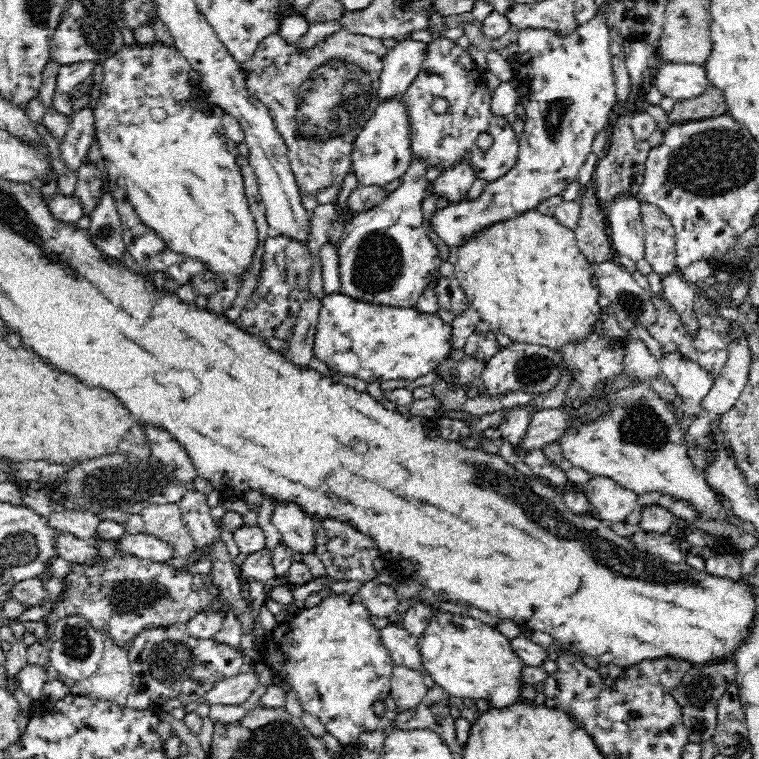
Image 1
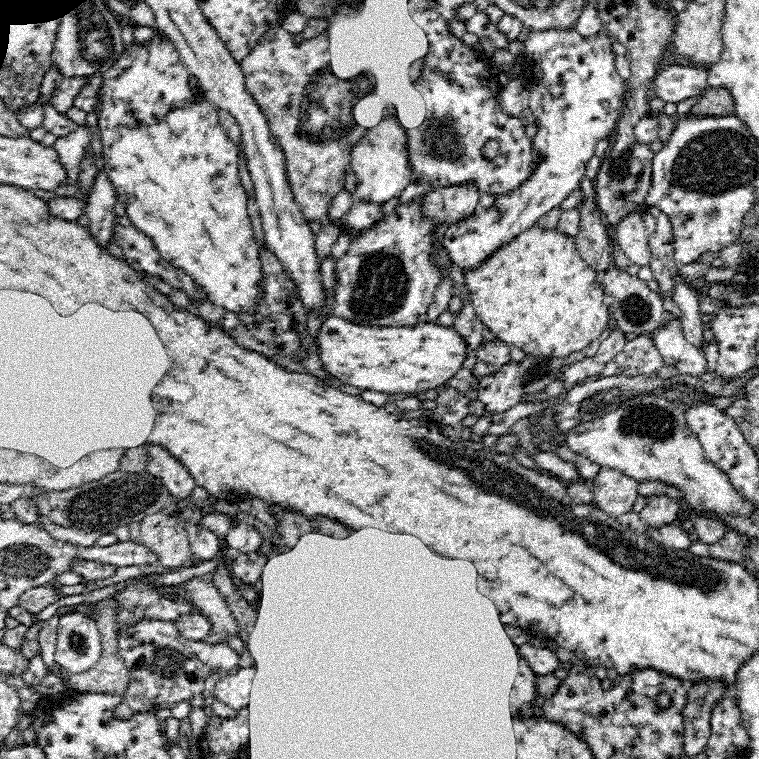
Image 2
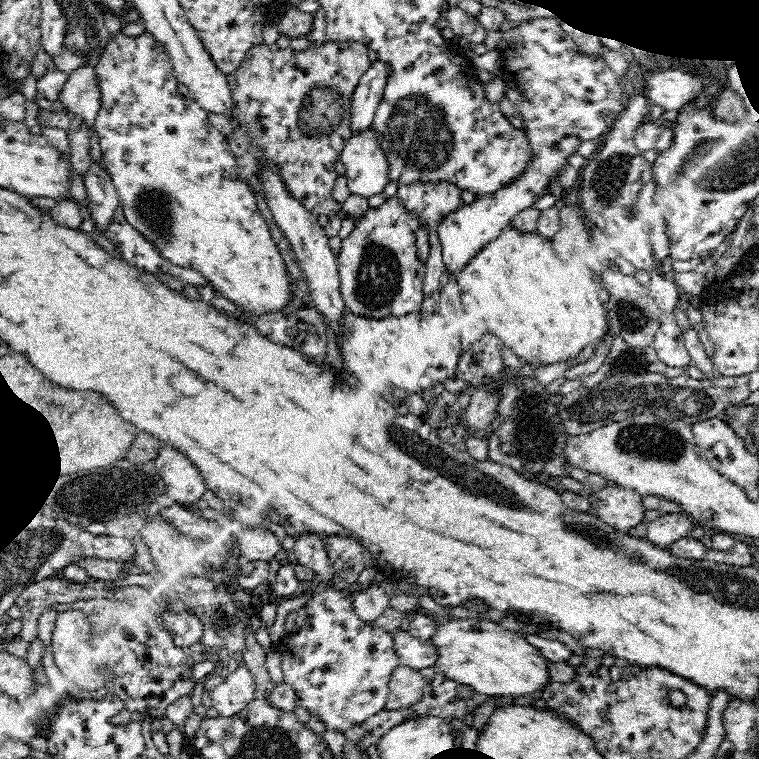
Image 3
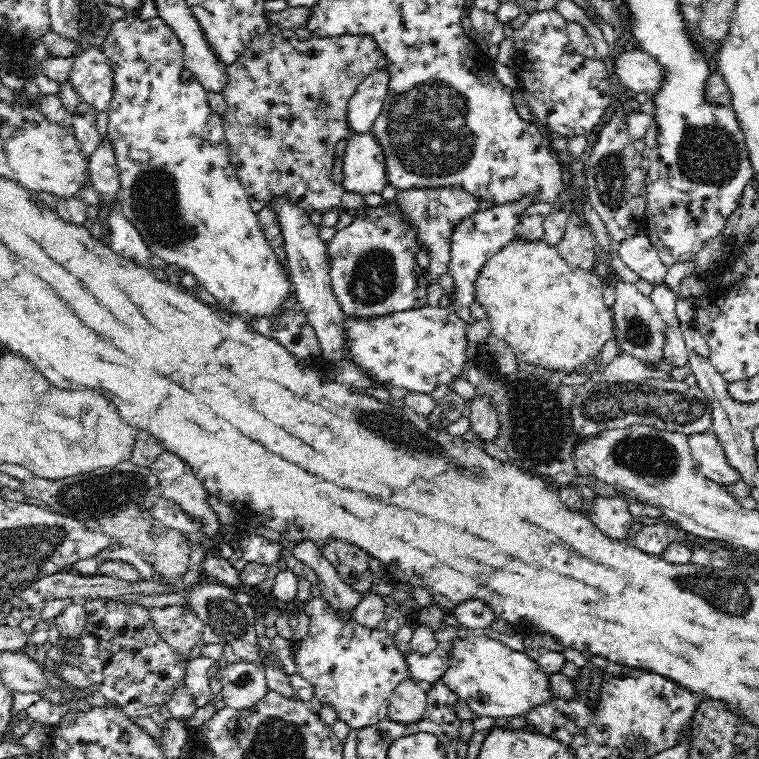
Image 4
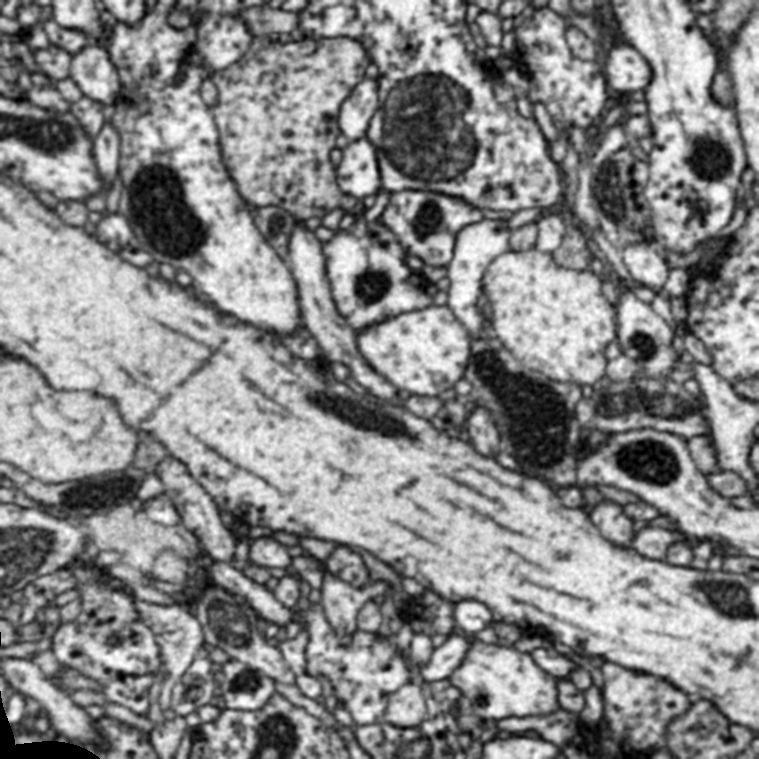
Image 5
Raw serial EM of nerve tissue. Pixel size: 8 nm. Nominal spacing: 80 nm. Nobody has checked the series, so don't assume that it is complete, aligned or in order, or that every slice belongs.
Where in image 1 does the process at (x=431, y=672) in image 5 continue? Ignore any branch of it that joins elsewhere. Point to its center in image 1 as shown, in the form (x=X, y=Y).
(x=403, y=646)

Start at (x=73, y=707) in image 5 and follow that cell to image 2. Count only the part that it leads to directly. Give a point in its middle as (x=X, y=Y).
(x=7, y=661)

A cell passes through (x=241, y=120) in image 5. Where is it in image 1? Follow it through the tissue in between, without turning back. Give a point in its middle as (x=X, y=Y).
(x=321, y=98)

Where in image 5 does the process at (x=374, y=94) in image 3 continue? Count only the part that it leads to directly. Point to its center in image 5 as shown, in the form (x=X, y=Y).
(x=358, y=111)

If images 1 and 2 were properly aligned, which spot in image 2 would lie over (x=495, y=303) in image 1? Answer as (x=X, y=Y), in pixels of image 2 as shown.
(x=502, y=312)

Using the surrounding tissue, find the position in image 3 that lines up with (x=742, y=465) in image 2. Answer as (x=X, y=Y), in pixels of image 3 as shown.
(x=751, y=478)

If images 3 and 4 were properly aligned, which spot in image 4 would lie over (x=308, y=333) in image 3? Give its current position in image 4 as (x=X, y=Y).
(x=294, y=326)

